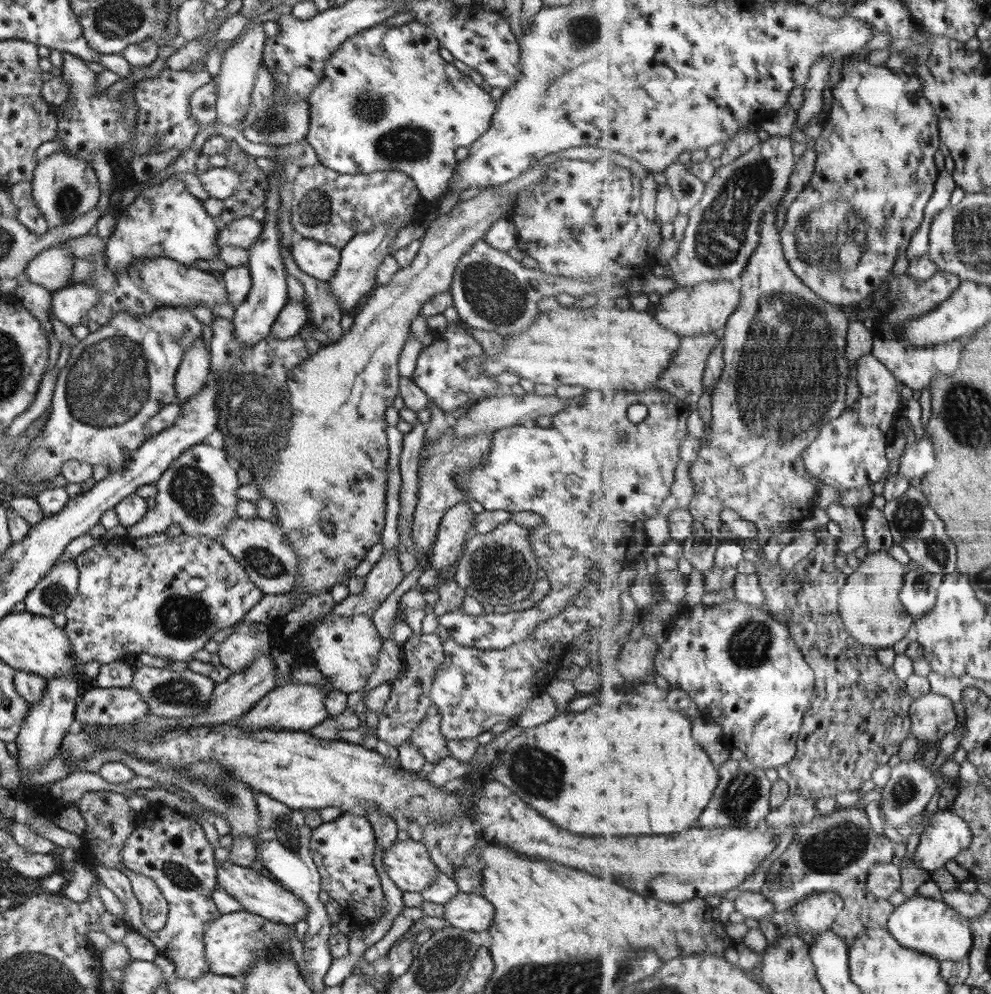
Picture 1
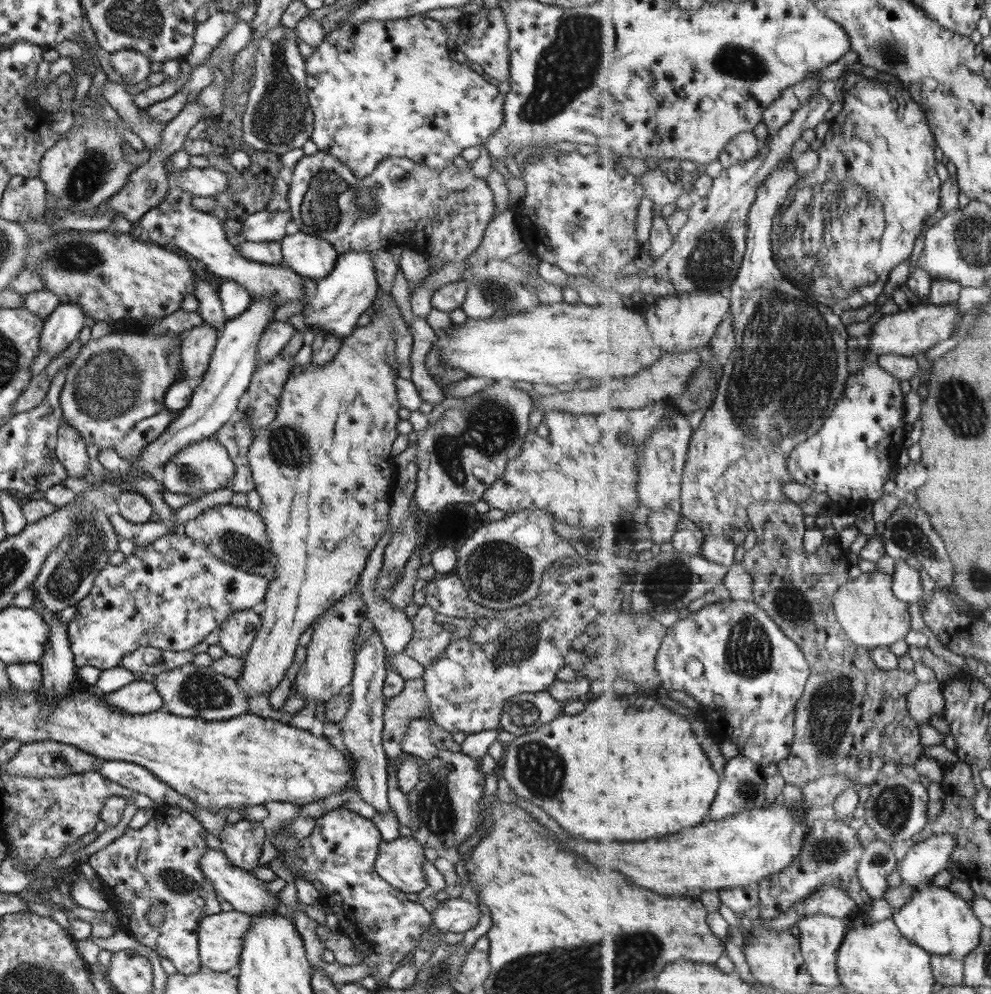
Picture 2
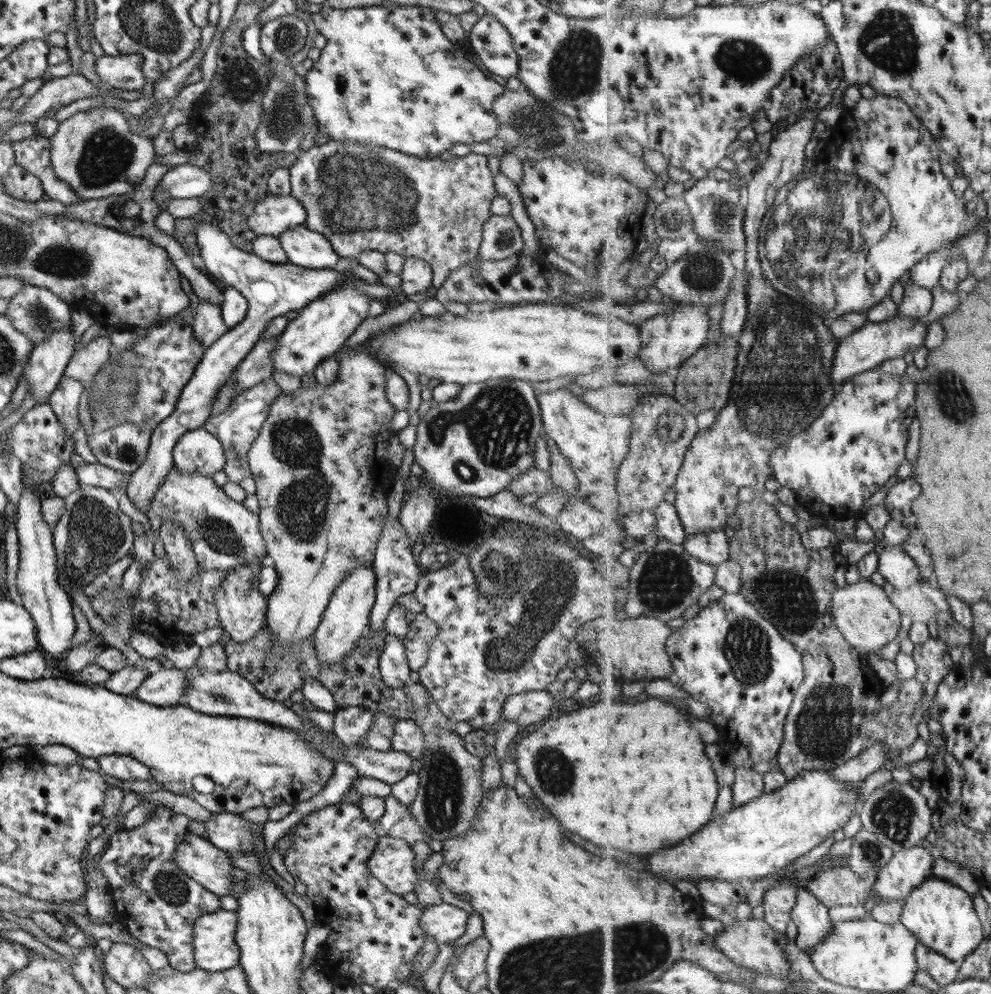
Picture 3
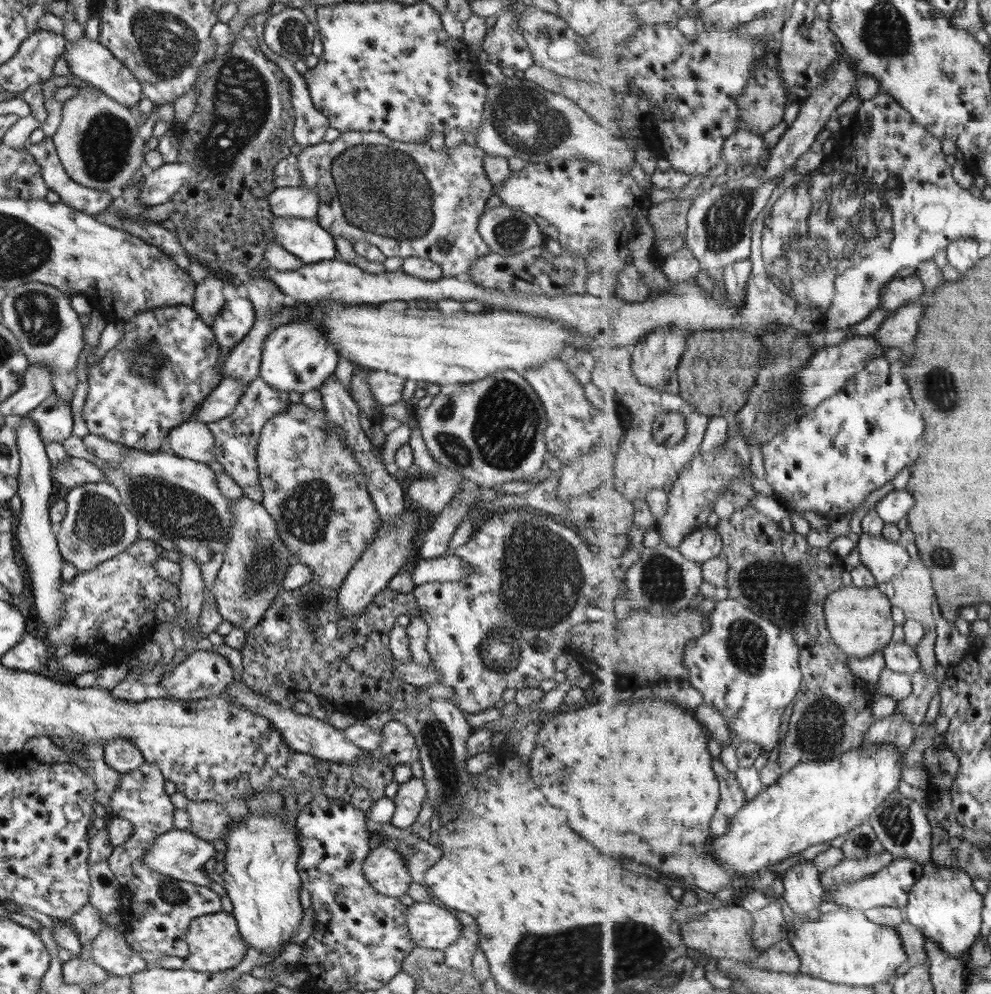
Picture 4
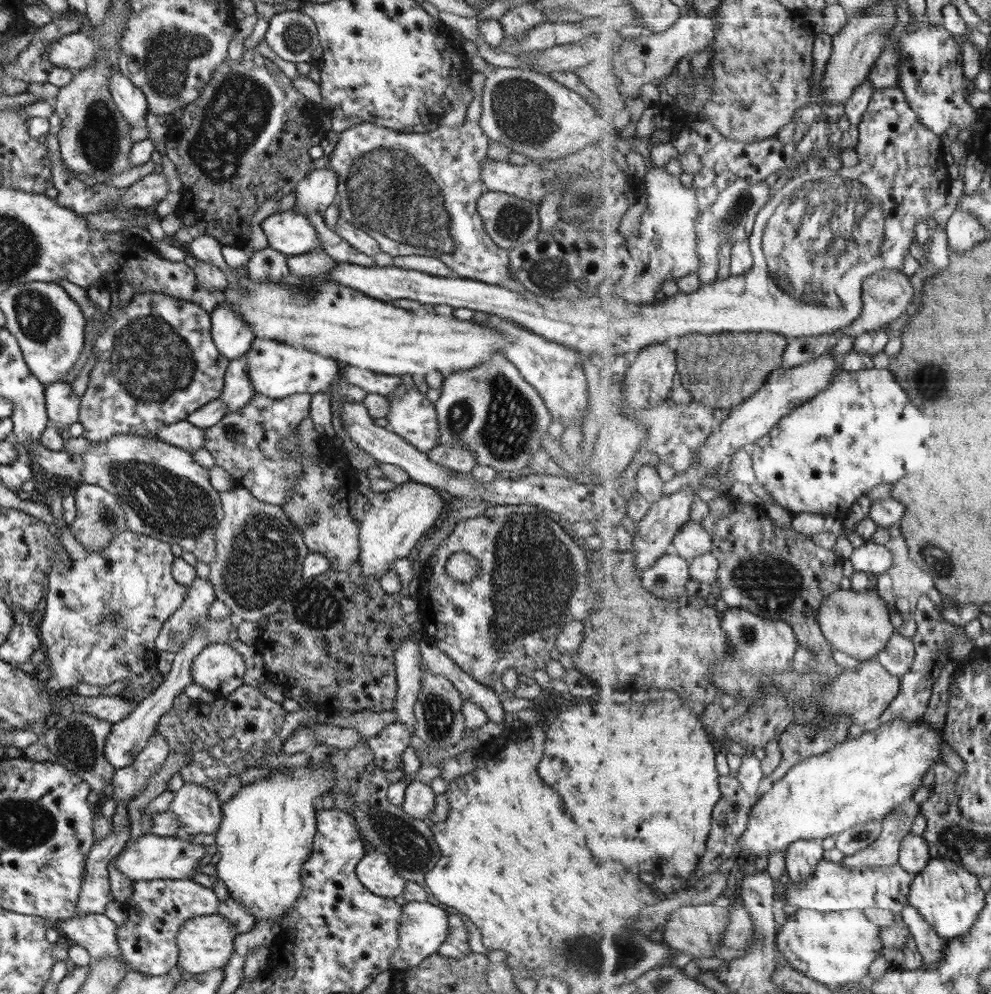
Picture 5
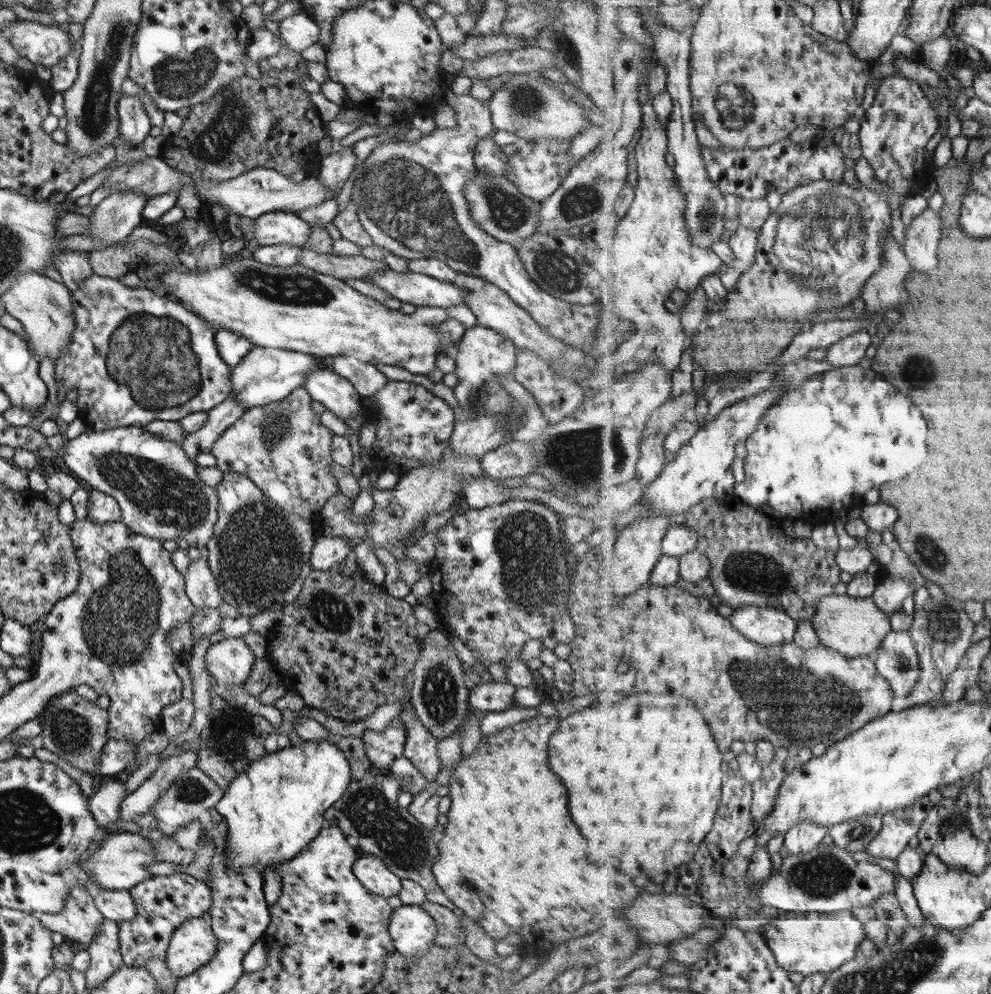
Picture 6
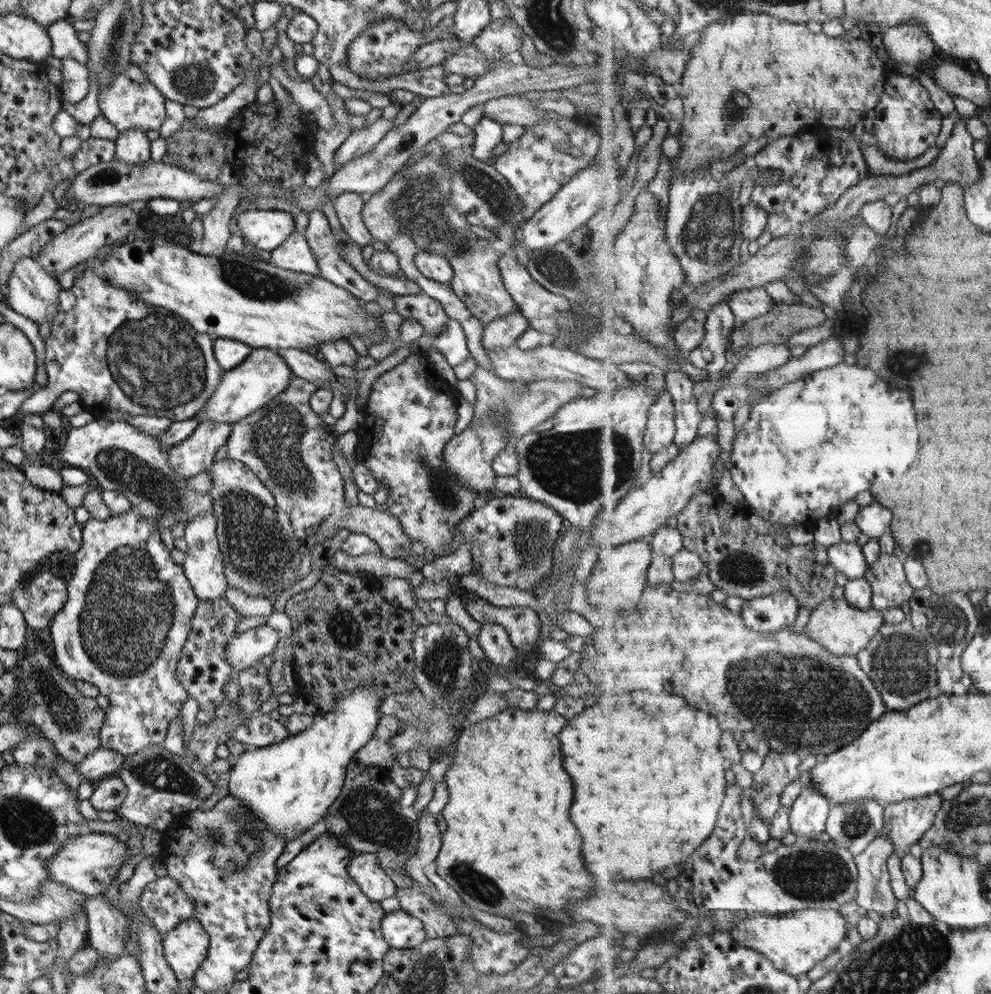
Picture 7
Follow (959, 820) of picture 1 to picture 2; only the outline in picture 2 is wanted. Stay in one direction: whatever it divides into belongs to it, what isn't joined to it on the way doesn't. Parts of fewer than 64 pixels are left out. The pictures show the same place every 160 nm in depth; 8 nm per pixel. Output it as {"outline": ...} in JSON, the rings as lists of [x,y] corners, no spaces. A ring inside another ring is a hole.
{"outline":[[[951,833],[935,835],[915,843],[898,862],[896,871],[903,883],[913,885],[915,888],[926,886],[933,876],[948,868],[957,844],[956,836]]]}

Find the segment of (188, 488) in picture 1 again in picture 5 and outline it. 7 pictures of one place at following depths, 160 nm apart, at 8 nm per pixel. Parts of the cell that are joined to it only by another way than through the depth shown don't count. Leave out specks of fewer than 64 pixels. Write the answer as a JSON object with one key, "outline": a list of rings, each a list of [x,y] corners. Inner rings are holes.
{"outline":[[[179,421],[174,424],[163,425],[156,433],[156,437],[163,443],[179,448],[187,453],[204,447],[203,430],[191,426],[189,421]]]}

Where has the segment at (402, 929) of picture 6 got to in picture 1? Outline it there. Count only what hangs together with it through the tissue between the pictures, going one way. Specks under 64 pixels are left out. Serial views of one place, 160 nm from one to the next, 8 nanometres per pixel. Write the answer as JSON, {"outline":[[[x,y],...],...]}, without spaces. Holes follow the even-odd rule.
{"outline":[[[458,892],[443,905],[441,918],[456,929],[479,933],[491,925],[493,907],[482,896]]]}

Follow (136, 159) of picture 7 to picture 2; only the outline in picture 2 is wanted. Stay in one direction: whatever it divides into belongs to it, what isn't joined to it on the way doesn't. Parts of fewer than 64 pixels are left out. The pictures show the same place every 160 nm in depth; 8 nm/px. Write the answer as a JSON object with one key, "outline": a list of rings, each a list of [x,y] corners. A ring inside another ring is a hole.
{"outline":[[[121,49],[110,53],[109,64],[124,83],[137,84],[146,79],[149,74],[150,60],[142,52]]]}

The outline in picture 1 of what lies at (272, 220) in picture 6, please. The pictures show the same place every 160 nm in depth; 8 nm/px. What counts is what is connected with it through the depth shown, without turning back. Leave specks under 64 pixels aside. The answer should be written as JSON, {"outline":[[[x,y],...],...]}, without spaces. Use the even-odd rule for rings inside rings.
{"outline":[[[303,238],[290,247],[290,253],[301,272],[323,282],[334,275],[340,259],[340,249]]]}

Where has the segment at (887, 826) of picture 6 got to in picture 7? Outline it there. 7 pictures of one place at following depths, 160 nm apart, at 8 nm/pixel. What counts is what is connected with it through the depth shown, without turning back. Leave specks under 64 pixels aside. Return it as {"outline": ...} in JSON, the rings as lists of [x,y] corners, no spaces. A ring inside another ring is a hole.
{"outline":[[[934,794],[886,804],[884,824],[890,826],[890,839],[894,848],[908,851],[915,842],[919,843],[933,826],[937,813],[944,805],[943,801],[940,795]]]}

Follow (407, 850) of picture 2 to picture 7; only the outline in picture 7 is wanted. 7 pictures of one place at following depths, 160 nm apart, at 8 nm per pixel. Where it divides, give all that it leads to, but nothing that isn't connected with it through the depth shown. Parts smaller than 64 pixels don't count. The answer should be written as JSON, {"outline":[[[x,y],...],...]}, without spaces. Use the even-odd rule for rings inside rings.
{"outline":[[[360,853],[347,863],[347,874],[369,900],[380,901],[394,896],[396,886],[379,866],[373,853]]]}

